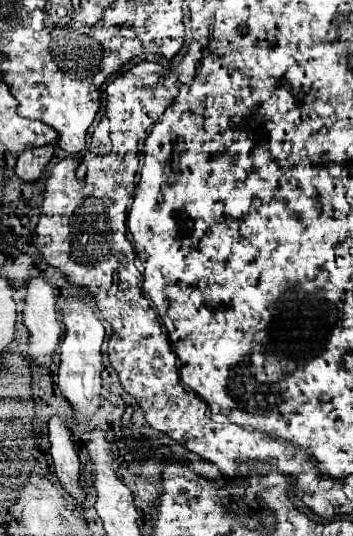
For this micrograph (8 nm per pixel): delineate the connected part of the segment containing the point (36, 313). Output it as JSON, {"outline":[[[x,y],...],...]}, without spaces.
{"outline":[[[34,275],[26,283],[22,321],[30,331],[28,353],[40,369],[50,365],[50,355],[58,349],[62,325],[56,313],[56,291],[42,277]]]}

